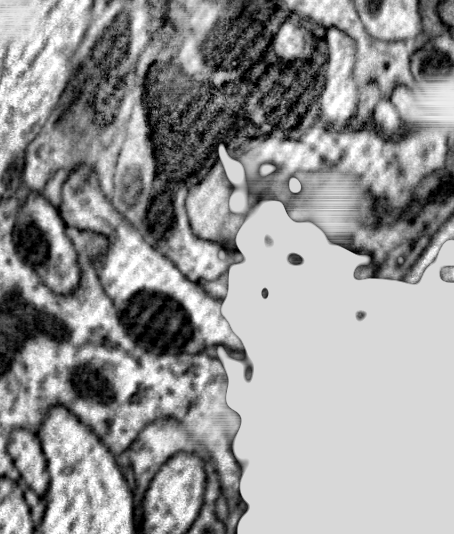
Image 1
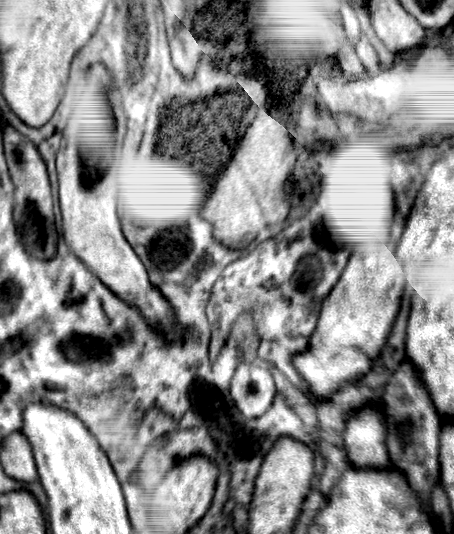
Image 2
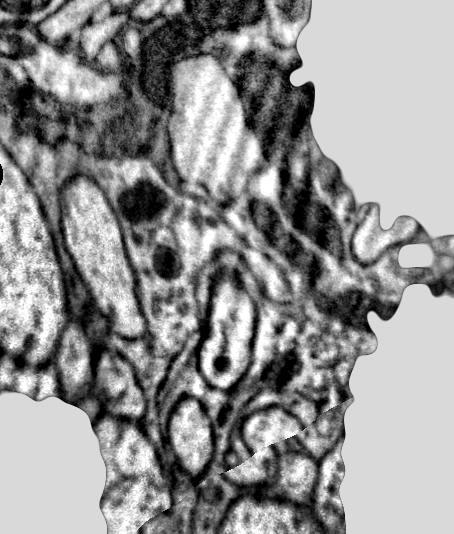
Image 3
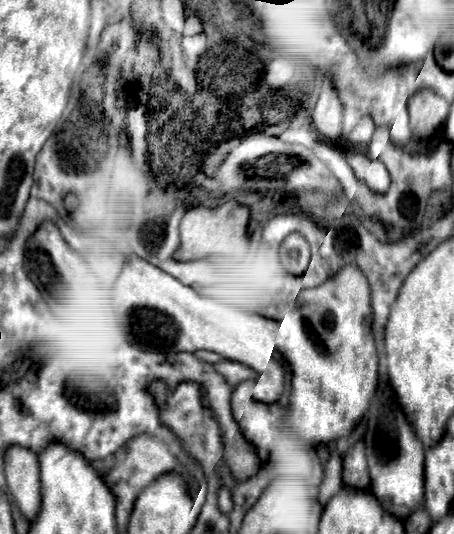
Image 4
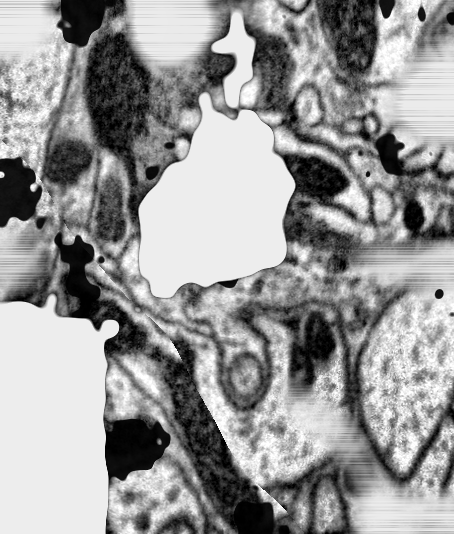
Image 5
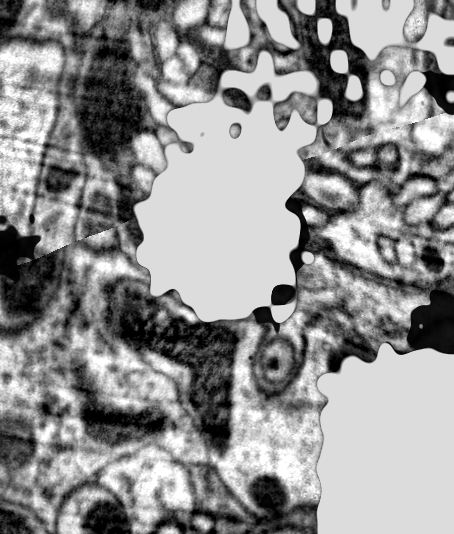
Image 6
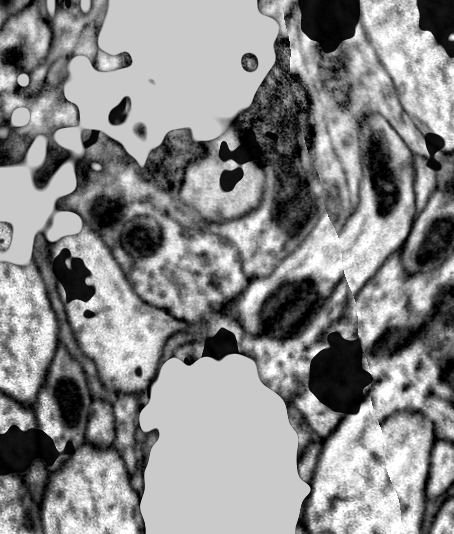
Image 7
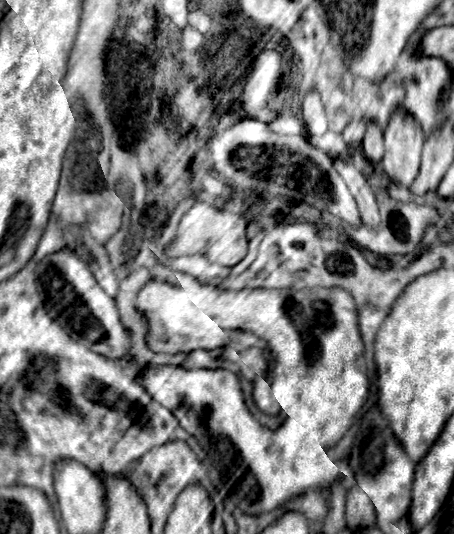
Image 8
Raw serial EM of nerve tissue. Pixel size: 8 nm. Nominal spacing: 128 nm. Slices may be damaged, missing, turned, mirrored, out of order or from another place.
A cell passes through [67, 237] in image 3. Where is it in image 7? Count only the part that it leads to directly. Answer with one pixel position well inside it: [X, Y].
[126, 336]

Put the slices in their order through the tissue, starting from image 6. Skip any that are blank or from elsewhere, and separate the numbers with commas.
6, 5, 8, 4, 1, 7, 2, 3

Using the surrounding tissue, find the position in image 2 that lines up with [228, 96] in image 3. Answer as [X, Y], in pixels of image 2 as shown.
[246, 134]

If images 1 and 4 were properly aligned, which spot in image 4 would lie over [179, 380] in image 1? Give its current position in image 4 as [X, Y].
[168, 384]

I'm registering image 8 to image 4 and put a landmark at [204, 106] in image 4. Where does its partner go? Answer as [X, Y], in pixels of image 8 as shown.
[205, 86]

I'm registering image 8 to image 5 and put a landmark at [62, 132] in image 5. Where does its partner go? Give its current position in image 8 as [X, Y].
[84, 155]

